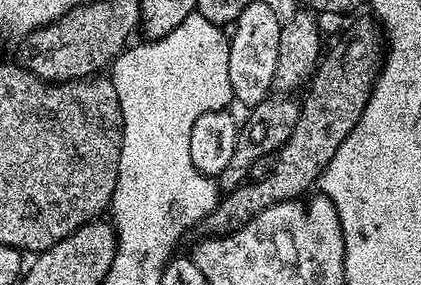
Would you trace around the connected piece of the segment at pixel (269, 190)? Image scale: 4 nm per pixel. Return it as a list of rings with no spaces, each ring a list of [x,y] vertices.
[[[368,22],[354,23],[348,35],[329,54],[327,51],[321,57],[316,73],[307,83],[308,95],[300,102],[298,124],[294,124],[290,140],[286,140],[284,147],[278,151],[278,157],[267,175],[245,181],[219,199],[214,210],[202,221],[209,235],[233,234],[266,208],[307,195],[311,186],[313,189],[330,160],[334,160],[334,152],[338,152],[358,124],[372,95],[372,87],[382,65],[382,38],[377,27],[373,26]]]

